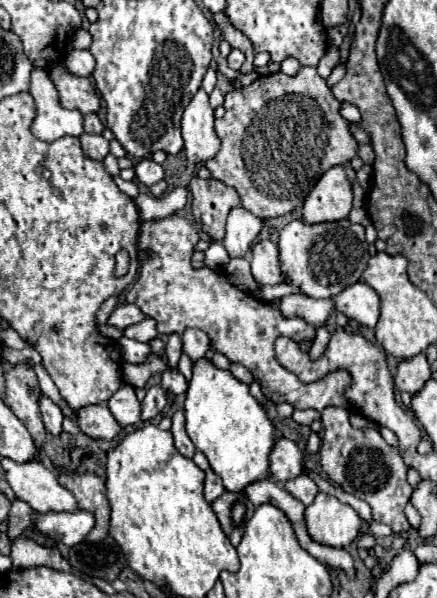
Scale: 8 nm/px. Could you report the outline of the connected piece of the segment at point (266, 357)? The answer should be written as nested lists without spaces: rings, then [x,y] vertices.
[[[182,216],[144,222],[140,226],[140,250],[148,252],[148,256],[140,266],[138,280],[126,294],[126,302],[138,304],[146,316],[156,318],[160,334],[182,334],[186,328],[204,330],[210,338],[212,350],[224,354],[230,362],[246,366],[260,384],[264,396],[274,404],[288,402],[294,408],[314,408],[318,412],[326,406],[350,410],[352,402],[346,398],[346,390],[352,386],[352,376],[348,370],[334,370],[322,380],[304,384],[276,360],[276,338],[286,336],[300,343],[313,339],[316,328],[302,318],[284,318],[278,310],[278,304],[258,300],[248,292],[238,290],[222,272],[210,268],[192,268],[190,258],[196,242],[198,232]]]

